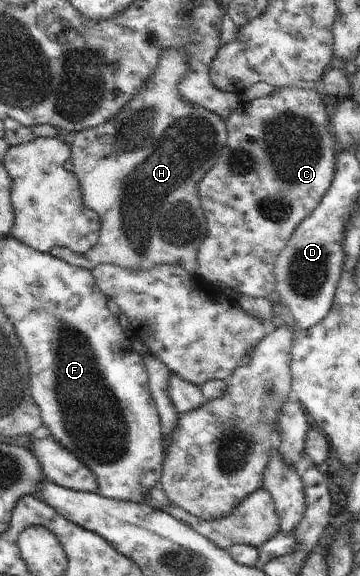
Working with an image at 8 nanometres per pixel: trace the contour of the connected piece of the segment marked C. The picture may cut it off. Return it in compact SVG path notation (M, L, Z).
M282 85L268 97L241 102L226 119L226 145L218 162L202 179L199 197L207 220L206 237L198 251L198 276L205 283L243 295L270 298L276 287L274 265L288 239L318 207L336 175L340 150L327 103L315 89Z

